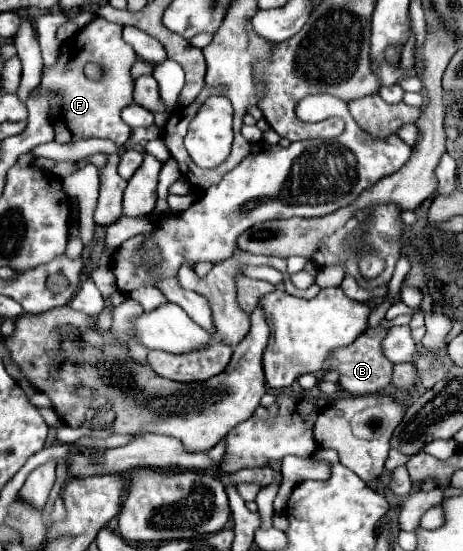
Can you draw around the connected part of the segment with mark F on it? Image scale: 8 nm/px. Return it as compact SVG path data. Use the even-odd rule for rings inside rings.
M95 17L89 25L79 29L71 39L61 43L59 59L47 67L39 87L33 95L51 95L49 121L57 143L73 143L81 139L111 139L117 147L123 147L131 137L131 129L121 119L121 109L133 103L133 77L131 67L137 59L133 47L121 37L123 27L109 23L103 17ZM87 63L101 67L101 75L91 79L83 73Z

